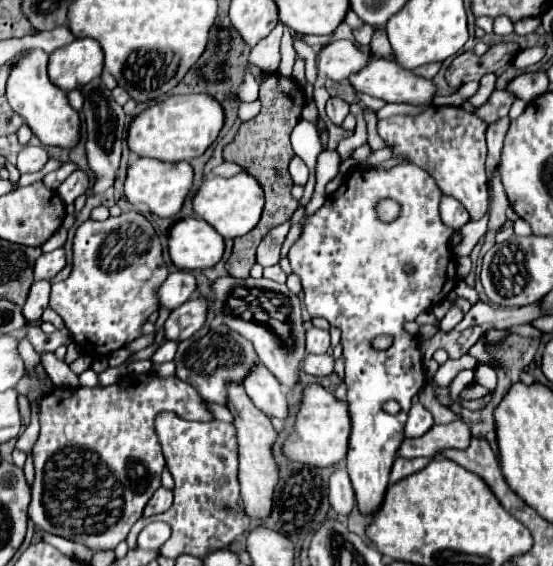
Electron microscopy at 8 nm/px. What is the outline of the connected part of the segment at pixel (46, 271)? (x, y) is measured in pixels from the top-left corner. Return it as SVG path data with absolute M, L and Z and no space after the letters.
M57 248L49 254L41 254L35 264L35 280L51 280L57 272L61 272L67 264L65 250Z

